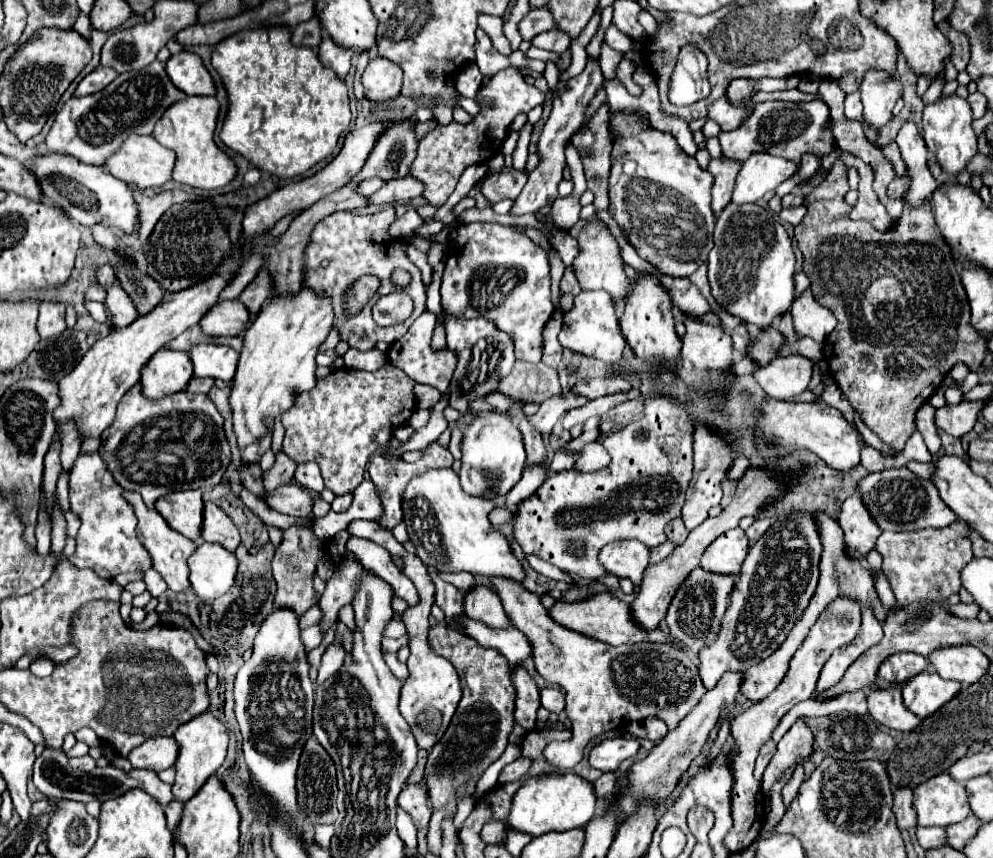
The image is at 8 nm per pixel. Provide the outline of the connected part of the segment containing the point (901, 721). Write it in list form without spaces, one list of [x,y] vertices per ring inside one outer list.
[[[874,686],[868,694],[868,710],[876,722],[900,732],[916,730],[924,720],[918,718],[914,712],[906,710],[900,690],[896,686],[888,686],[888,688]]]

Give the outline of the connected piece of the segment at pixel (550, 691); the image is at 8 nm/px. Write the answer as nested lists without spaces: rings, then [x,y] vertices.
[[[542,688],[540,702],[546,710],[550,710],[554,714],[560,714],[564,710],[564,694],[560,688]]]

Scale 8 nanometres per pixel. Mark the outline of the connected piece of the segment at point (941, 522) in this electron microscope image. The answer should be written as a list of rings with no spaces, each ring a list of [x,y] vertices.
[[[892,468],[878,474],[868,474],[860,482],[858,492],[862,494],[864,504],[882,530],[904,532],[922,528],[944,528],[958,520],[958,516],[940,500],[936,486],[930,480],[916,476],[908,468]]]

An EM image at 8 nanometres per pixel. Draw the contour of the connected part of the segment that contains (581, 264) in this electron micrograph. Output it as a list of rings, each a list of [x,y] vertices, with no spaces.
[[[590,220],[582,226],[578,234],[578,246],[580,246],[580,254],[574,258],[572,266],[574,266],[574,274],[582,290],[602,288],[612,296],[616,304],[620,304],[628,290],[628,276],[624,274],[624,260],[620,256],[620,246],[616,238],[610,234],[610,230],[600,220]]]

